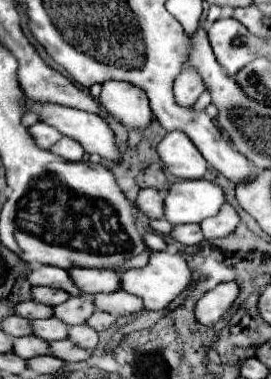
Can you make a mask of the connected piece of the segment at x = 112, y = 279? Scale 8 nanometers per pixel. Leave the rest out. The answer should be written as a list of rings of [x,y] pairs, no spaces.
[[[75,267],[67,269],[67,273],[71,273],[71,281],[75,281],[83,293],[111,293],[121,289],[119,275],[111,269]]]

